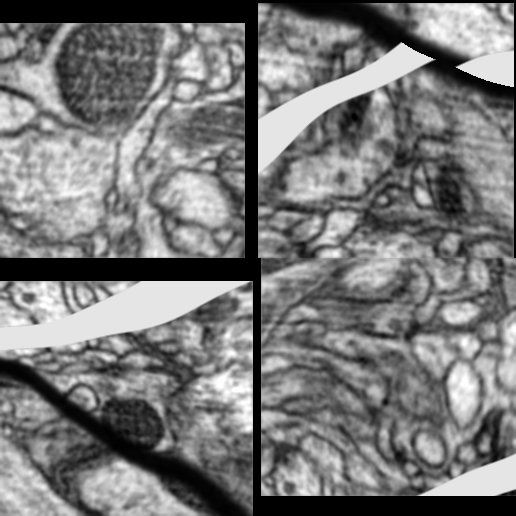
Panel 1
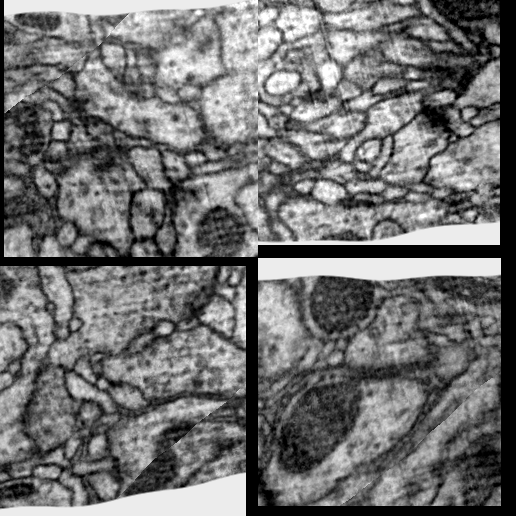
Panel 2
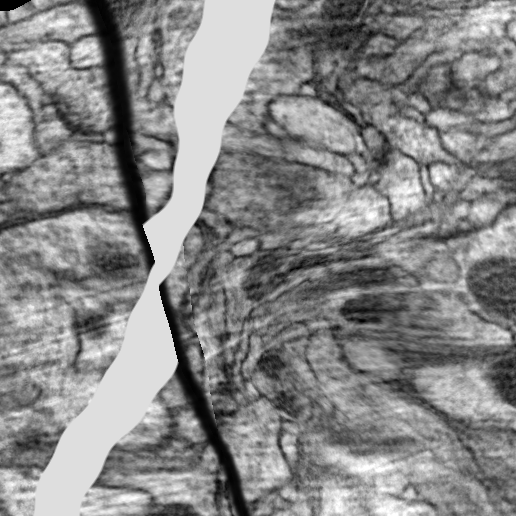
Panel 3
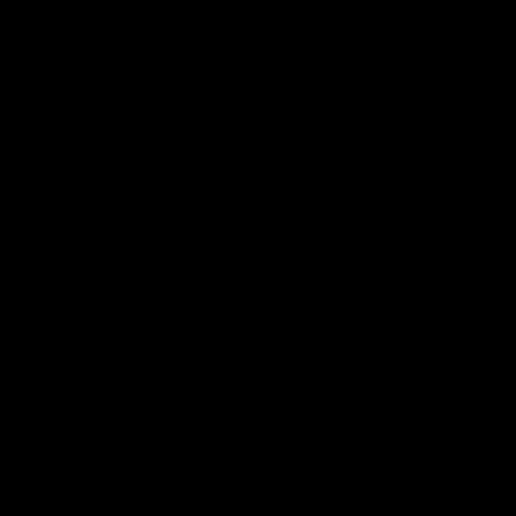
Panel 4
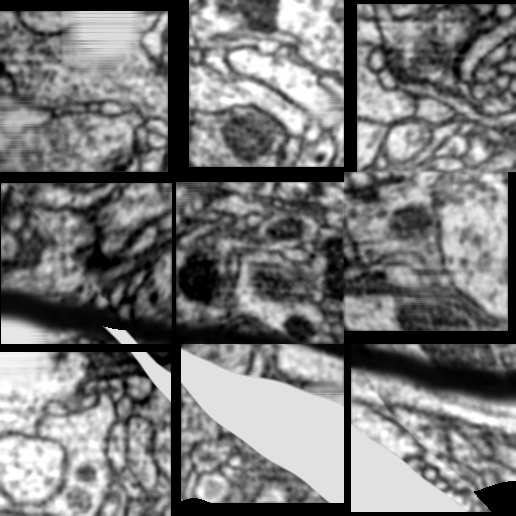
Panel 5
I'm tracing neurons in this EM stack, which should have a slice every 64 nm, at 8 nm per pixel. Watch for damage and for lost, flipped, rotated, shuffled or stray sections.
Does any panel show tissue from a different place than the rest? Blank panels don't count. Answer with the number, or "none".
none

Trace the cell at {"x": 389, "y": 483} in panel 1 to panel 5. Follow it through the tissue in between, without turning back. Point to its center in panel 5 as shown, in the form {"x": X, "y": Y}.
{"x": 483, "y": 74}

